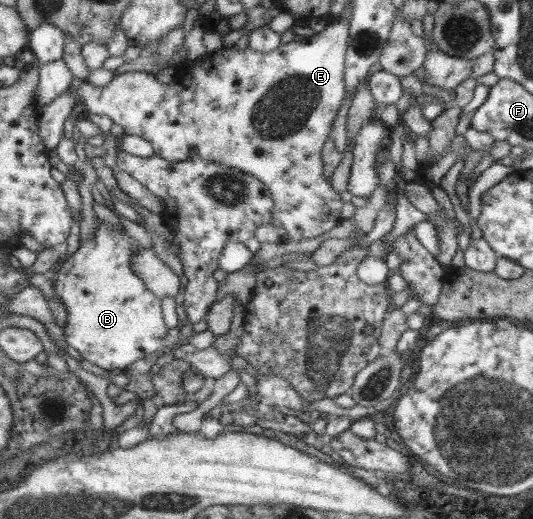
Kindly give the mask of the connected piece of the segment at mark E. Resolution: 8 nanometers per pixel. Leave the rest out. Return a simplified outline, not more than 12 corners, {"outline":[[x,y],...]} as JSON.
{"outline":[[348,20],[169,84],[69,89],[169,162],[238,168],[299,242],[343,220],[323,145]]}

